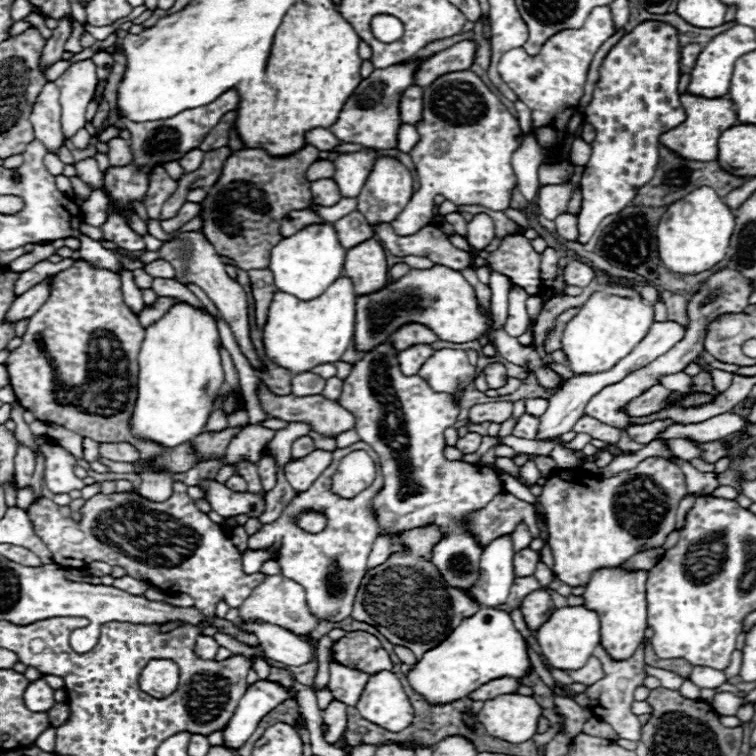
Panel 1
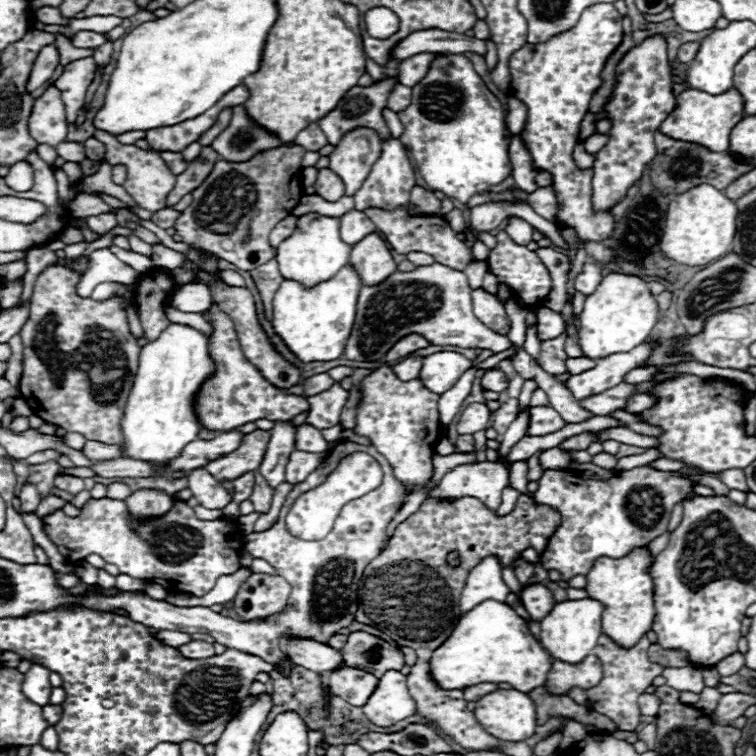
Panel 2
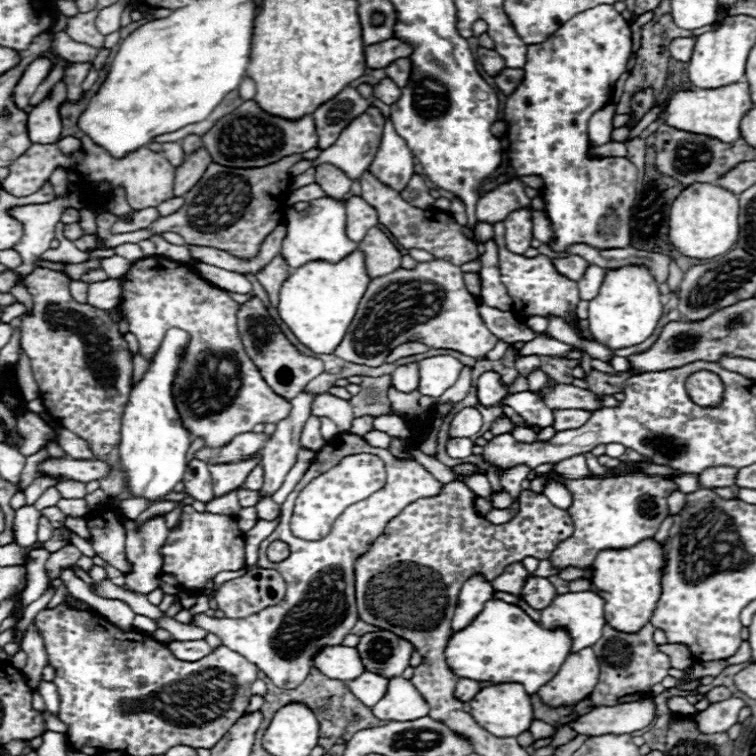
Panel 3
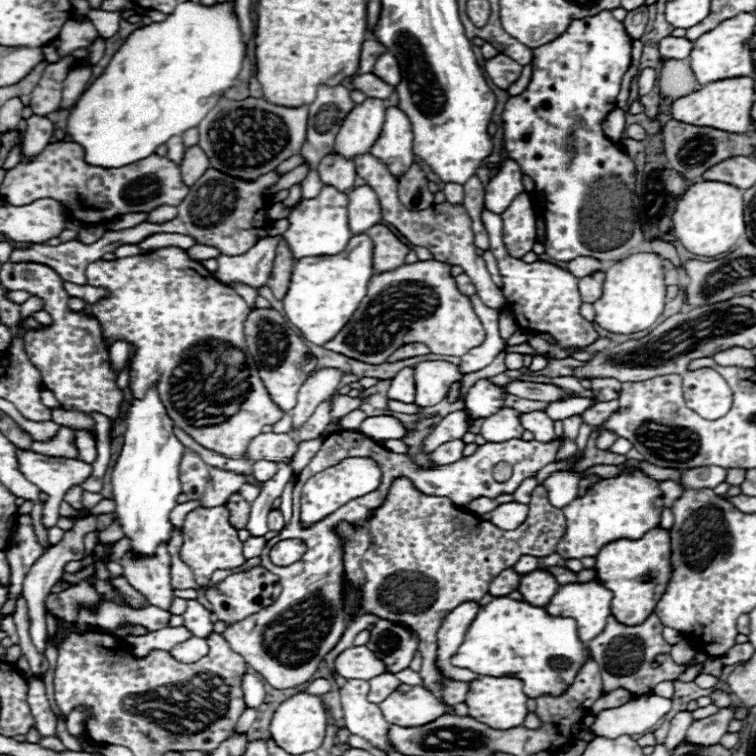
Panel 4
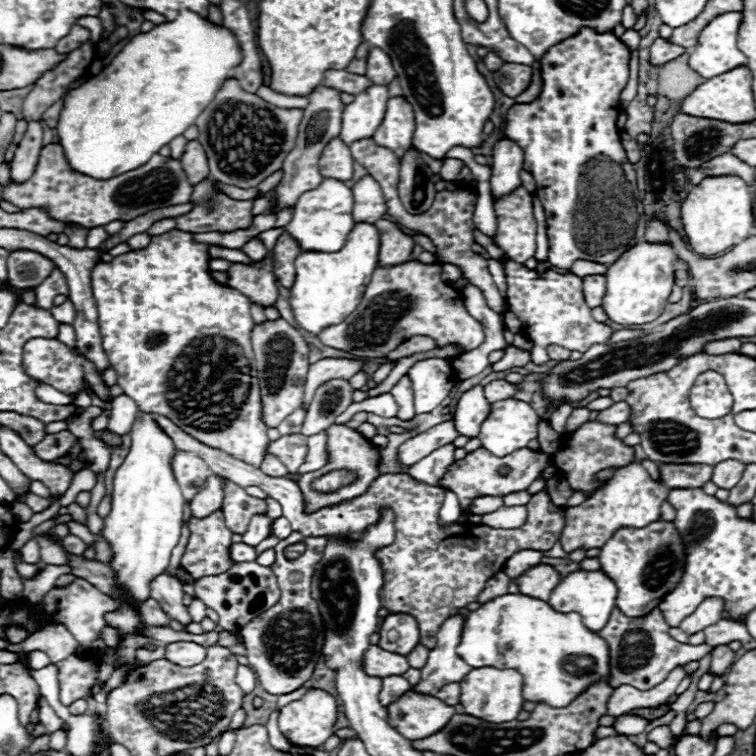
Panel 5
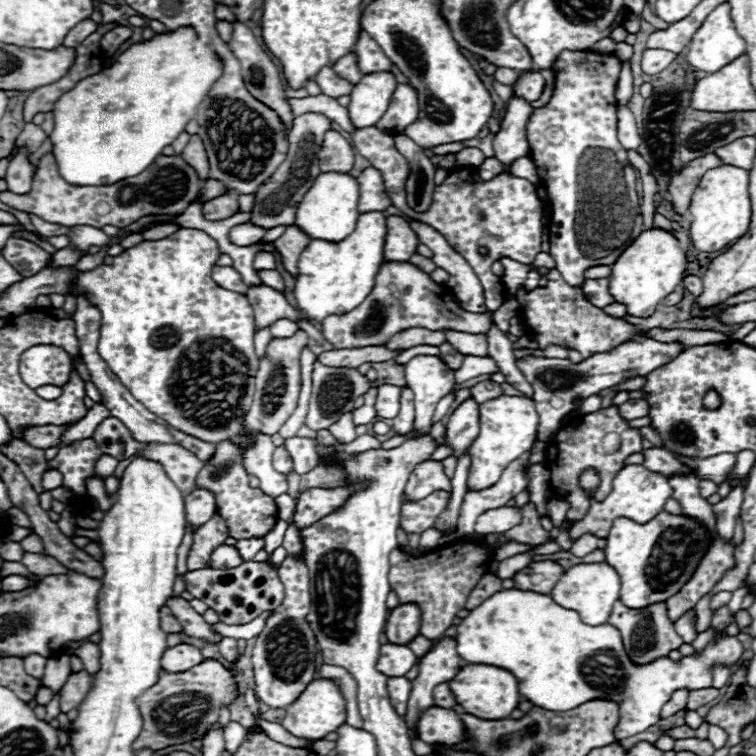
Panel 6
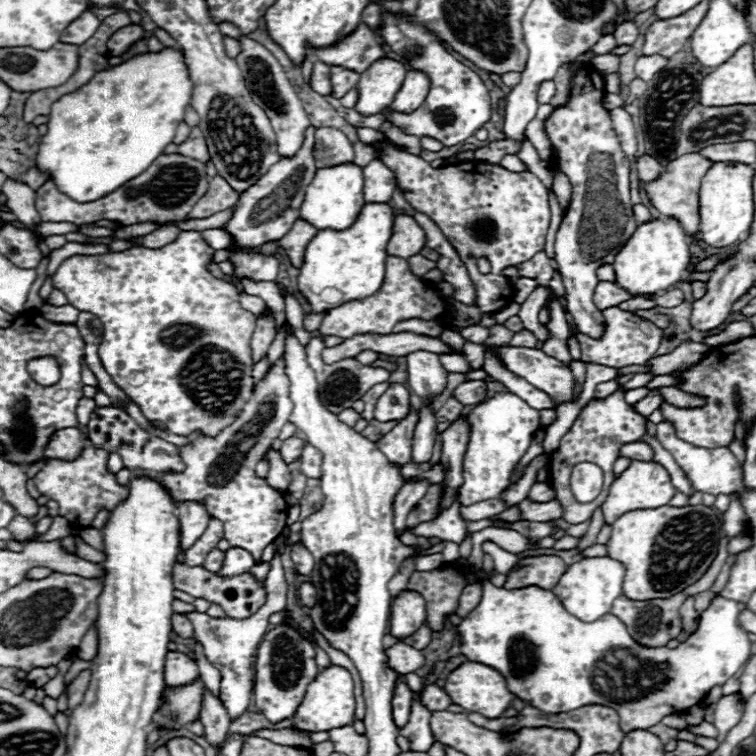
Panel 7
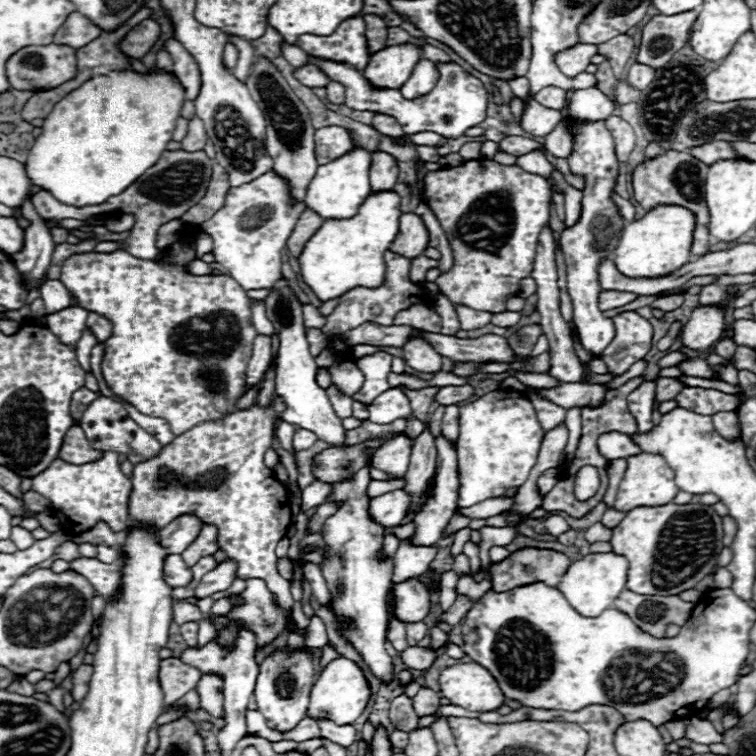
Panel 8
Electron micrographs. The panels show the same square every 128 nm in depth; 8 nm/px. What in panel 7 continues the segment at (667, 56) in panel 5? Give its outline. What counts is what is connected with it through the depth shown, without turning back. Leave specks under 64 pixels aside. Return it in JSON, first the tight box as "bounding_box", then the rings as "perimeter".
{"bounding_box":[634,56,666,82],"perimeter":[[[640,56],[636,60],[636,66],[634,66],[634,72],[636,72],[636,78],[644,80],[644,82],[650,82],[654,78],[656,72],[660,72],[664,66],[666,66],[666,58],[660,58],[660,56]]]}

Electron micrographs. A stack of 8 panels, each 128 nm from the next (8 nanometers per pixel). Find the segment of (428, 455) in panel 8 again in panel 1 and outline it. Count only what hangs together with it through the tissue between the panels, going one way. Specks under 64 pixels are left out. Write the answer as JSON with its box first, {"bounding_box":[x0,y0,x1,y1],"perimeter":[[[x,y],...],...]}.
{"bounding_box":[418,348,476,394],"perimeter":[[[442,348],[424,362],[418,376],[424,378],[432,390],[454,394],[474,382],[476,368],[468,362],[468,354],[464,350]]]}

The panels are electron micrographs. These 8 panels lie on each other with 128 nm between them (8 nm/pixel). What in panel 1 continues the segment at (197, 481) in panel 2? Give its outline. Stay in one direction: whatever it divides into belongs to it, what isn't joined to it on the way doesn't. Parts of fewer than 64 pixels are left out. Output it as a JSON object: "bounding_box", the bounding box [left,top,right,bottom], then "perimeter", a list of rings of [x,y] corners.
{"bounding_box":[198,480,264,518],"perimeter":[[[202,480],[198,486],[204,490],[204,500],[210,502],[212,510],[224,518],[238,514],[248,514],[258,518],[264,512],[262,496],[228,490],[224,484],[216,480]]]}

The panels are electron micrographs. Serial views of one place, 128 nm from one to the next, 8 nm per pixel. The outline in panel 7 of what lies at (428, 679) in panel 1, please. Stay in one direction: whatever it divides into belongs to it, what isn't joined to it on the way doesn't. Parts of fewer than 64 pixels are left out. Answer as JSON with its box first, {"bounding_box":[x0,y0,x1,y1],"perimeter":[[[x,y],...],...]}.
{"bounding_box":[456,578,750,732],"perimeter":[[[478,578],[478,582],[482,584],[482,600],[456,628],[462,640],[462,654],[470,662],[480,662],[500,670],[506,678],[508,690],[514,696],[546,714],[570,712],[588,704],[602,704],[620,714],[622,732],[650,728],[668,714],[678,714],[696,706],[710,692],[710,688],[722,686],[750,658],[748,632],[738,624],[740,604],[722,596],[714,598],[712,604],[700,614],[698,628],[686,642],[676,648],[646,648],[628,634],[624,622],[614,614],[604,614],[596,622],[582,622],[562,606],[560,598],[552,590],[538,586],[504,590],[492,586],[484,578]]]}

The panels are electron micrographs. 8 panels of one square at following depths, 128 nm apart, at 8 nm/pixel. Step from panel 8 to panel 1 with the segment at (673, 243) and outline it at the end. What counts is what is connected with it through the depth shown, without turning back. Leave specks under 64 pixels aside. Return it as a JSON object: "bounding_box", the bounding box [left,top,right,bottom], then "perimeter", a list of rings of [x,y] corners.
{"bounding_box":[562,284,654,374],"perimeter":[[[606,284],[594,292],[580,308],[574,320],[568,322],[562,336],[562,350],[568,356],[568,366],[574,374],[592,374],[610,370],[620,358],[628,356],[634,346],[648,334],[654,324],[654,306],[646,304],[638,290],[624,284]]]}

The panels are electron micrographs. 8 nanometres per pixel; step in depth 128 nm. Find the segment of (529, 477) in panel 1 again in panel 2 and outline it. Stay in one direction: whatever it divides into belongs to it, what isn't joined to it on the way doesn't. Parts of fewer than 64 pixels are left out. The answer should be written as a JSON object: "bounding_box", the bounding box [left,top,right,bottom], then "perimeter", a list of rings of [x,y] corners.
{"bounding_box":[497,487,521,516],"perimeter":[[[506,487],[503,490],[502,493],[502,502],[497,509],[497,515],[498,516],[504,516],[511,512],[514,508],[514,504],[517,502],[517,499],[521,492],[511,488],[511,487]]]}

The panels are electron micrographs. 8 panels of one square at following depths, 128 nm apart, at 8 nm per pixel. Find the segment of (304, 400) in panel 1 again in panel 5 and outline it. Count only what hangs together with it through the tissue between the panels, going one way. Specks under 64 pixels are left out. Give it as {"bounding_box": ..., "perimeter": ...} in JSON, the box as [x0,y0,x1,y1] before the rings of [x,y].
{"bounding_box":[90,230,270,468],"perimeter":[[[170,230],[162,236],[154,236],[150,240],[150,244],[142,250],[130,250],[126,254],[116,256],[112,262],[98,262],[92,268],[90,274],[90,282],[92,282],[92,290],[94,290],[94,300],[98,304],[98,314],[100,314],[100,334],[102,334],[102,348],[112,364],[112,368],[118,372],[118,386],[124,390],[126,396],[130,396],[138,410],[142,412],[154,412],[154,414],[162,414],[166,418],[170,418],[176,426],[180,426],[186,434],[194,436],[196,440],[204,442],[206,446],[212,448],[220,448],[228,454],[232,454],[234,458],[240,458],[256,468],[262,466],[266,450],[270,446],[270,440],[266,436],[266,426],[260,418],[260,386],[258,386],[258,378],[256,378],[256,366],[252,366],[254,362],[254,352],[252,352],[252,342],[250,342],[250,334],[254,328],[252,316],[250,316],[250,300],[240,294],[236,288],[230,286],[220,286],[218,282],[214,282],[212,274],[210,274],[210,254],[208,254],[210,244],[202,244],[194,240],[194,234],[188,234],[184,230]]]}

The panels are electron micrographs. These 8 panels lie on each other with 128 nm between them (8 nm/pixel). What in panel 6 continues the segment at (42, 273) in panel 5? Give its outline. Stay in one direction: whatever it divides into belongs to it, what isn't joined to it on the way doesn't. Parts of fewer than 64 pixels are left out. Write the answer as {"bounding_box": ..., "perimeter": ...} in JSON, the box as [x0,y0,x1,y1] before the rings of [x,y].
{"bounding_box":[2,236,50,278],"perimeter":[[[14,236],[8,238],[6,246],[2,248],[2,256],[16,270],[20,270],[20,274],[24,274],[24,278],[30,278],[32,274],[46,268],[46,260],[50,258],[50,254],[46,250],[42,250],[40,246],[36,246],[34,242],[24,240],[24,238],[14,238]]]}

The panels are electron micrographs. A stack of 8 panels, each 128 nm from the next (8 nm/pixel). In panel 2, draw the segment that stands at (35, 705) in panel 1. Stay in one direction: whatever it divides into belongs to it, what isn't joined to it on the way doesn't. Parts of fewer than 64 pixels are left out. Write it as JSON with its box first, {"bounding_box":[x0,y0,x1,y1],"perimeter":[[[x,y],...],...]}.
{"bounding_box":[22,662,52,706],"perimeter":[[[32,662],[30,670],[24,674],[22,690],[24,690],[24,694],[28,694],[28,698],[30,698],[32,702],[36,702],[38,706],[46,706],[48,700],[50,700],[50,690],[52,690],[52,686],[50,686],[50,682],[48,682],[48,676],[50,676],[50,672],[48,672],[44,666],[36,664],[36,662]]]}

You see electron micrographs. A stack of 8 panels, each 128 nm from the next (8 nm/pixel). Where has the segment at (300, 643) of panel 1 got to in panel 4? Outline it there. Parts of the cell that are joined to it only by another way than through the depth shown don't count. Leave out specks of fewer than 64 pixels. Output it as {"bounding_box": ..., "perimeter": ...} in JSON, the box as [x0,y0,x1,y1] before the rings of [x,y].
{"bounding_box":[336,646,386,680],"perimeter":[[[352,646],[336,658],[336,670],[346,680],[370,680],[386,672],[386,664],[366,646]]]}

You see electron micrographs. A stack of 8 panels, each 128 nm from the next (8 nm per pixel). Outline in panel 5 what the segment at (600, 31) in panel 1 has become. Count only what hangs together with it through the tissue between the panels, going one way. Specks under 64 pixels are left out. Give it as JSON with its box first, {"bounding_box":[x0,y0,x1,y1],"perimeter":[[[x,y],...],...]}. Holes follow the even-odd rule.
{"bounding_box":[504,30,644,270],"perimeter":[[[580,30],[578,36],[552,46],[540,60],[544,80],[540,98],[532,104],[514,104],[506,114],[504,134],[514,138],[514,142],[524,150],[524,170],[528,170],[538,184],[536,196],[544,206],[548,222],[548,262],[556,268],[570,270],[576,260],[614,264],[626,250],[644,240],[644,224],[636,224],[636,178],[626,178],[632,164],[626,158],[620,130],[616,126],[618,96],[628,80],[628,62],[630,50],[612,32],[596,34],[594,30]],[[618,196],[622,196],[622,204],[612,204],[612,198]]]}

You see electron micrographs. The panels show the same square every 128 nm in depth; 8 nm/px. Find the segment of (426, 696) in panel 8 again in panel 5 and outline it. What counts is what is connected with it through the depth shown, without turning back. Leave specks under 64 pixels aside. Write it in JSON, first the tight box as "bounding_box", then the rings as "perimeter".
{"bounding_box":[436,684,460,706],"perimeter":[[[452,684],[452,686],[444,686],[438,694],[436,694],[438,700],[442,700],[444,704],[448,706],[456,706],[460,702],[460,686],[458,684]]]}

